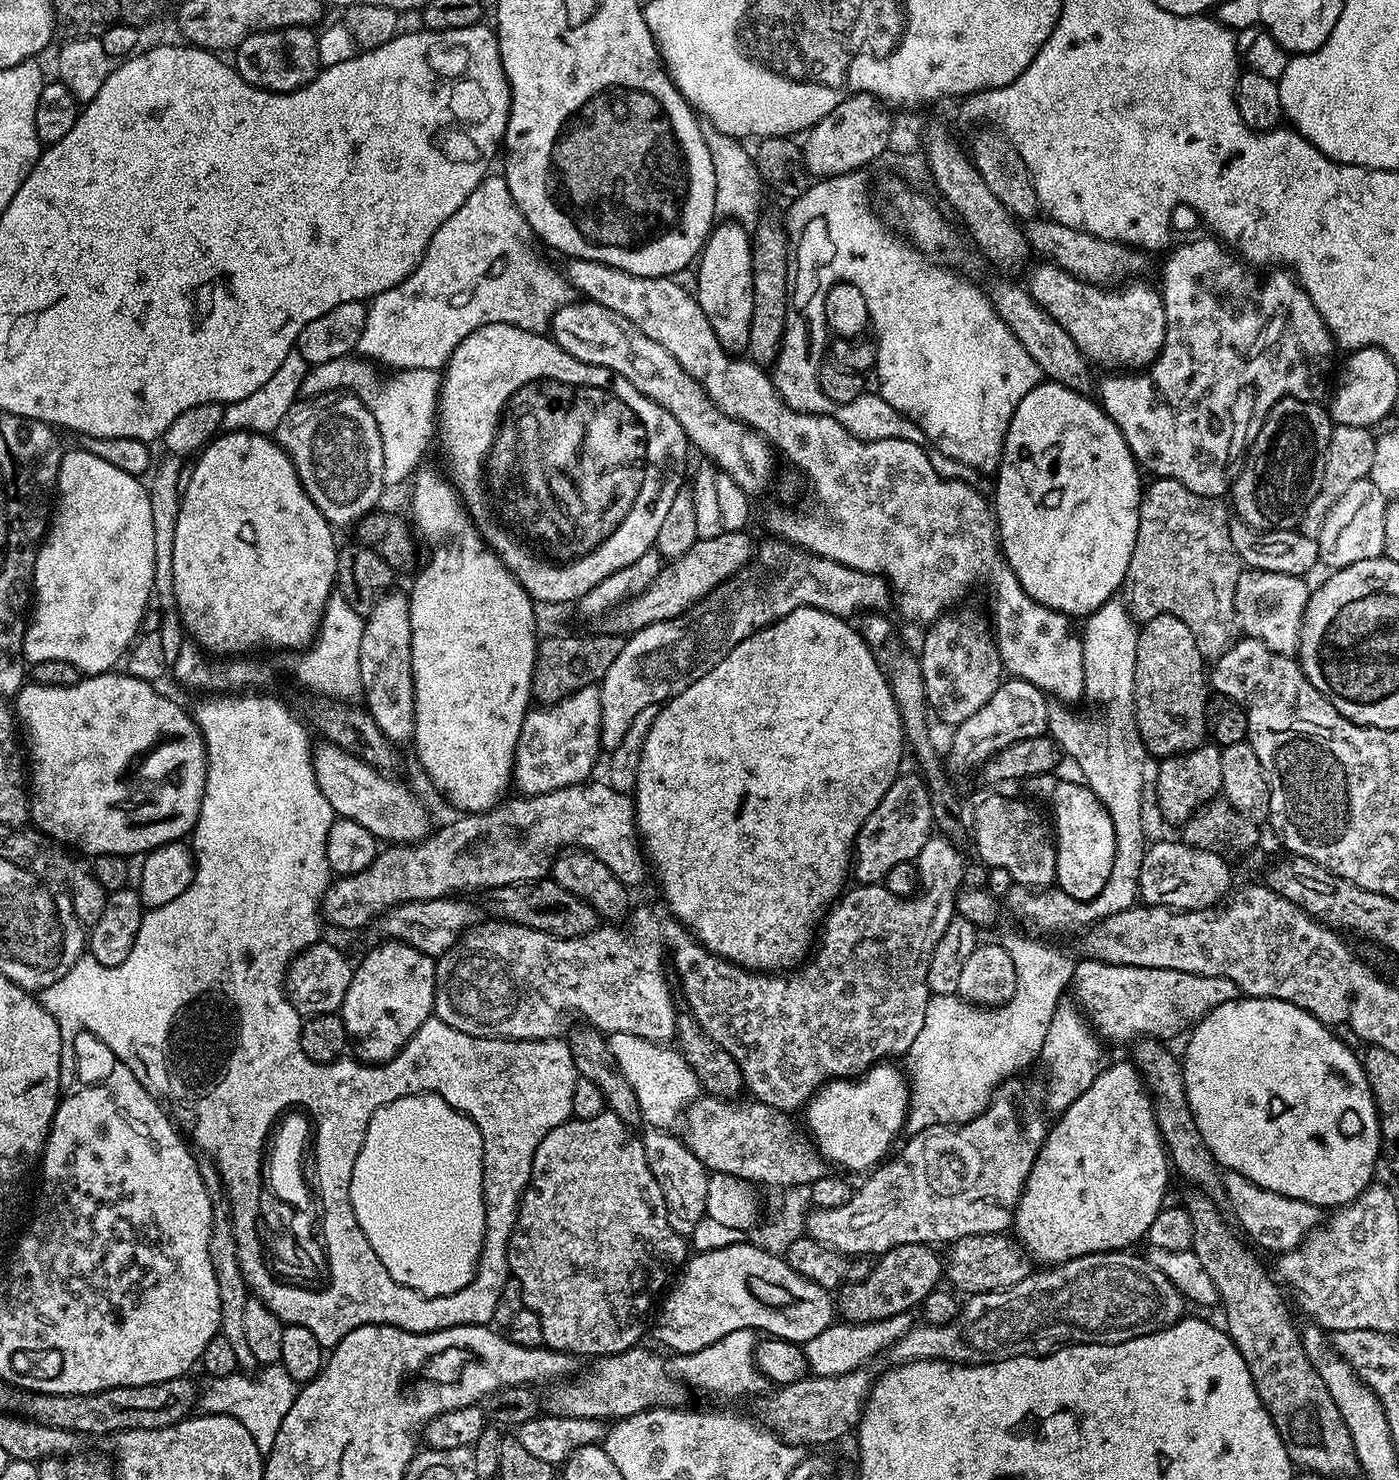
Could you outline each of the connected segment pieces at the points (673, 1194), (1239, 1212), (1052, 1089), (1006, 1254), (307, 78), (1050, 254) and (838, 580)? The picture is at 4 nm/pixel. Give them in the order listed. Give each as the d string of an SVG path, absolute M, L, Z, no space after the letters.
M645 1127L642 1132L642 1143L646 1162L650 1166L650 1174L658 1182L664 1195L664 1204L669 1213L674 1214L677 1221L685 1220L688 1226L693 1226L704 1218L706 1206L706 1188L710 1175L702 1161L684 1144L679 1135L671 1136L671 1131L663 1128Z
M1237 1172L1223 1173L1222 1192L1228 1195L1228 1200L1232 1203L1232 1212L1237 1220L1235 1223L1237 1225L1240 1223L1244 1227L1243 1235L1249 1241L1252 1239L1254 1243L1276 1252L1275 1254L1283 1254L1289 1252L1291 1248L1296 1248L1309 1232L1321 1227L1321 1209L1314 1207L1310 1202L1274 1194L1274 1190L1266 1190Z
M1061 999L1054 1010L1054 1018L1050 1018L1050 1030L1046 1030L1046 1042L1042 1042L1039 1059L1048 1075L1048 1093L1042 1096L1042 1104L1049 1113L1066 1111L1074 1101L1082 1098L1082 1094L1086 1094L1086 1090L1090 1090L1090 1082L1094 1082L1106 1066L1104 1049L1105 1045L1084 1012L1071 999Z
M1002 1232L958 1238L946 1248L946 1280L957 1293L996 1292L999 1288L1018 1286L1030 1274L1028 1264L1030 1260L1024 1249L1011 1235Z
M311 27L279 28L273 32L259 32L247 36L234 49L234 67L245 84L252 84L264 92L293 92L306 87L320 71L317 33Z
M1033 218L1023 225L1023 229L1029 249L1033 253L1041 252L1044 255L1041 257L1045 261L1055 264L1057 268L1066 270L1071 276L1086 280L1090 284L1112 286L1123 281L1125 279L1123 276L1127 272L1140 272L1144 268L1146 256L1143 251L1117 241L1091 236L1078 229L1071 229L1070 226L1057 224L1049 218Z
M768 538L761 548L759 545L755 549L752 559L748 561L748 567L737 572L723 587L716 588L681 616L654 622L642 630L631 633L625 639L622 654L614 658L610 670L606 670L603 680L598 685L602 702L601 749L610 750L618 746L618 742L622 742L626 734L626 729L630 727L630 722L634 722L634 717L641 710L646 710L646 706L663 705L671 700L673 696L686 690L686 686L690 686L695 680L714 670L714 666L718 666L718 662L722 662L722 658L726 658L726 654L730 654L730 650L734 650L738 642L750 638L760 628L768 627L774 621L781 620L783 616L789 616L794 610L817 608L835 616L852 618L866 612L880 612L887 604L889 607L890 585L883 576L859 572L833 560L814 556L811 552L795 548L794 545L786 544L782 540Z

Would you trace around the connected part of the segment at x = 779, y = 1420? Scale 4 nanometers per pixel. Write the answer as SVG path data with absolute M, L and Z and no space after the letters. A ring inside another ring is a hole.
M867 1367L856 1368L853 1372L842 1373L835 1376L805 1375L803 1378L784 1382L777 1390L776 1396L772 1396L764 1404L764 1420L771 1431L775 1432L781 1440L805 1446L804 1444L832 1444L835 1445L843 1435L851 1433L859 1425L860 1416L864 1413L864 1404L868 1401L868 1391L874 1383L873 1373L867 1372Z

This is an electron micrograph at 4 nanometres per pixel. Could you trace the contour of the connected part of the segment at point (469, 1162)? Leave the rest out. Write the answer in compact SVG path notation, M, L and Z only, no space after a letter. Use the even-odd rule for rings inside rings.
M434 1092L412 1093L406 1098L384 1104L374 1112L363 1136L362 1150L355 1159L354 1173L351 1174L350 1196L356 1224L366 1234L371 1249L378 1254L379 1261L386 1267L387 1274L392 1280L427 1299L449 1296L464 1289L473 1280L485 1238L484 1143L477 1124L469 1116L454 1110L440 1095Z

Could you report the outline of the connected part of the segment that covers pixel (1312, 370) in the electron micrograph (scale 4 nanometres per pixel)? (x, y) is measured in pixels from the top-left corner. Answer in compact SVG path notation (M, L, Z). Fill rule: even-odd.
M1211 238L1212 240L1192 240L1189 244L1180 244L1168 257L1164 260L1164 288L1162 287L1162 295L1164 298L1164 314L1166 316L1166 338L1164 339L1164 345L1162 350L1156 356L1154 363L1148 365L1147 368L1143 369L1139 374L1108 374L1108 377L1104 381L1099 381L1098 392L1100 388L1100 396L1098 395L1098 403L1101 408L1104 409L1105 414L1107 414L1111 420L1116 423L1118 430L1122 434L1122 438L1126 438L1128 443L1128 448L1132 452L1132 457L1137 462L1137 465L1145 473L1156 472L1157 477L1173 480L1178 482L1182 486L1186 486L1186 490L1190 490L1194 494L1202 494L1203 496L1214 496L1217 498L1223 497L1225 493L1231 489L1232 485L1236 483L1236 475L1240 473L1240 467L1244 465L1244 458L1248 454L1248 445L1252 443L1252 437L1256 435L1258 429L1260 429L1260 421L1264 419L1264 413L1271 410L1274 403L1274 395L1272 396L1272 391L1275 388L1288 388L1284 389L1287 395L1293 396L1295 400L1311 400L1313 402L1319 401L1321 399L1320 395L1324 391L1327 393L1330 388L1330 380L1328 384L1328 375L1333 375L1334 364L1332 368L1332 348L1334 349L1334 341L1332 338L1332 332L1326 326L1326 322L1322 318L1322 314L1318 314L1318 310L1314 306L1314 302L1310 302L1310 298L1306 294L1306 290L1301 286L1299 280L1296 279L1295 275L1288 270L1272 270L1269 276L1259 276L1257 269L1255 267L1249 266L1245 261L1241 260L1239 256L1233 254L1219 239Z

